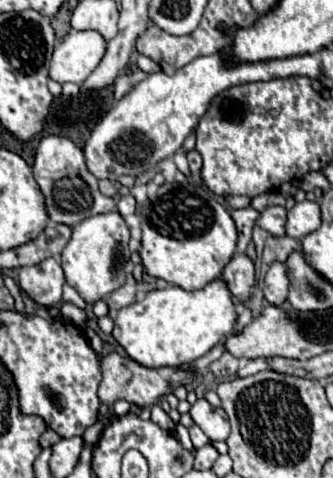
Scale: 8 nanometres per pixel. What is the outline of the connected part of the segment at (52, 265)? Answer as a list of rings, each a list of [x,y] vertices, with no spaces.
[[[46,259],[38,265],[20,267],[18,283],[20,287],[44,307],[54,307],[62,301],[62,285],[64,285],[64,271],[56,259]]]

